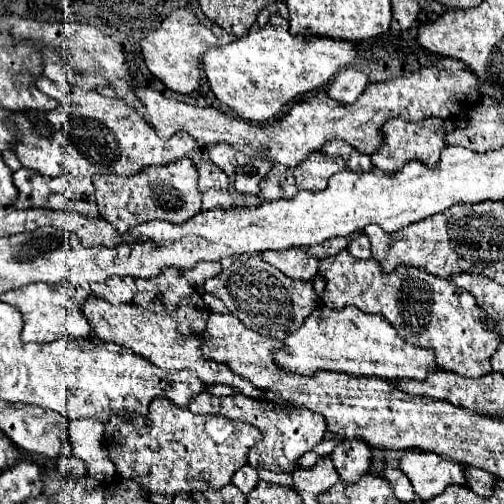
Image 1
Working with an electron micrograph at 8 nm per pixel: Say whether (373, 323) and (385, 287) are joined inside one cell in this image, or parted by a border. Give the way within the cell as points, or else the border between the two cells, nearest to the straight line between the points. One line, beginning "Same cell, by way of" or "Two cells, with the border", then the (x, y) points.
Two cells, with the border (322, 306), (338, 310), (351, 305), (366, 313), (380, 314), (391, 323), (391, 326), (395, 328), (397, 334), (405, 342), (422, 348)

